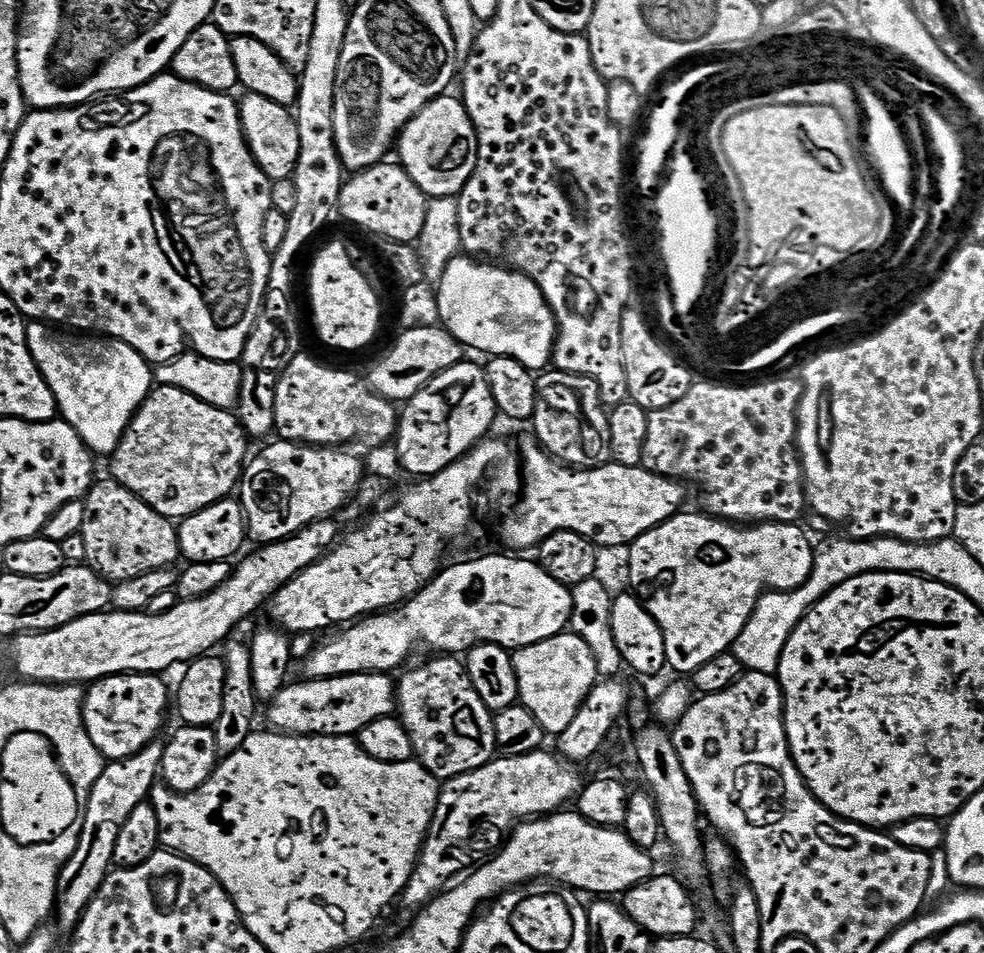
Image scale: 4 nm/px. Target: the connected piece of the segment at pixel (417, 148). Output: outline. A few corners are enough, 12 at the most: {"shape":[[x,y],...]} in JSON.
{"shape":[[463,99],[431,100],[398,137],[425,196],[459,197],[478,166]]}

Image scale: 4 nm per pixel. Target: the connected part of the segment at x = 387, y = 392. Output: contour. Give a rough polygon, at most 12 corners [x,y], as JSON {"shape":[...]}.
{"shape":[[405,328],[366,376],[407,402],[465,359],[447,328]]}

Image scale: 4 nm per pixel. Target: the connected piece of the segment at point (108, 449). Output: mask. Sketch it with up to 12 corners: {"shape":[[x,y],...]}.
{"shape":[[28,324],[59,415],[111,457],[154,387],[126,342]]}

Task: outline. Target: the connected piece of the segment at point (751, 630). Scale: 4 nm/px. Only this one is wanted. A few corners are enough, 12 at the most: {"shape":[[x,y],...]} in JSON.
{"shape":[[829,581],[769,590],[730,649],[744,670],[776,676],[798,622]]}

